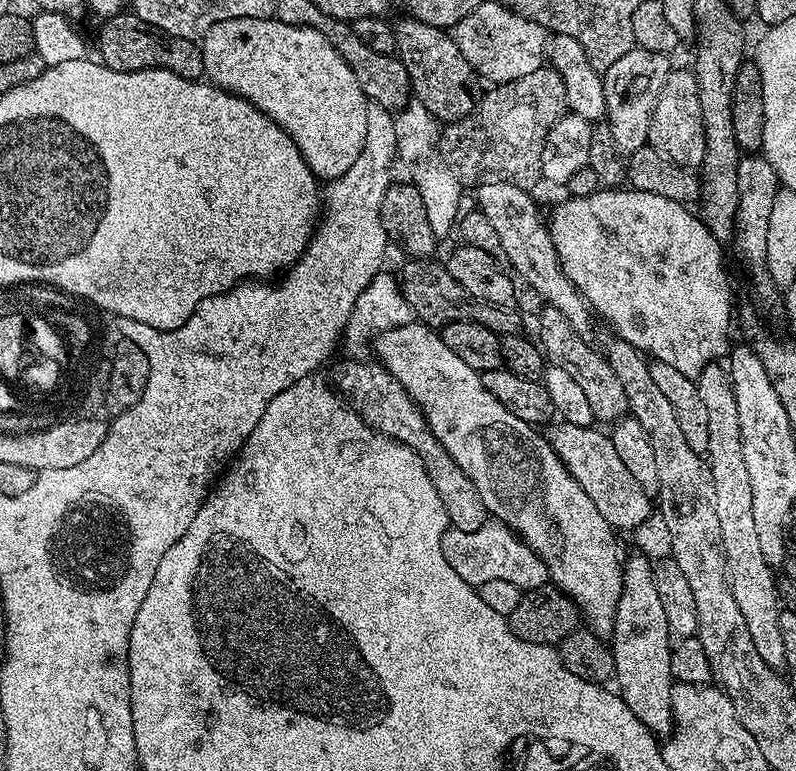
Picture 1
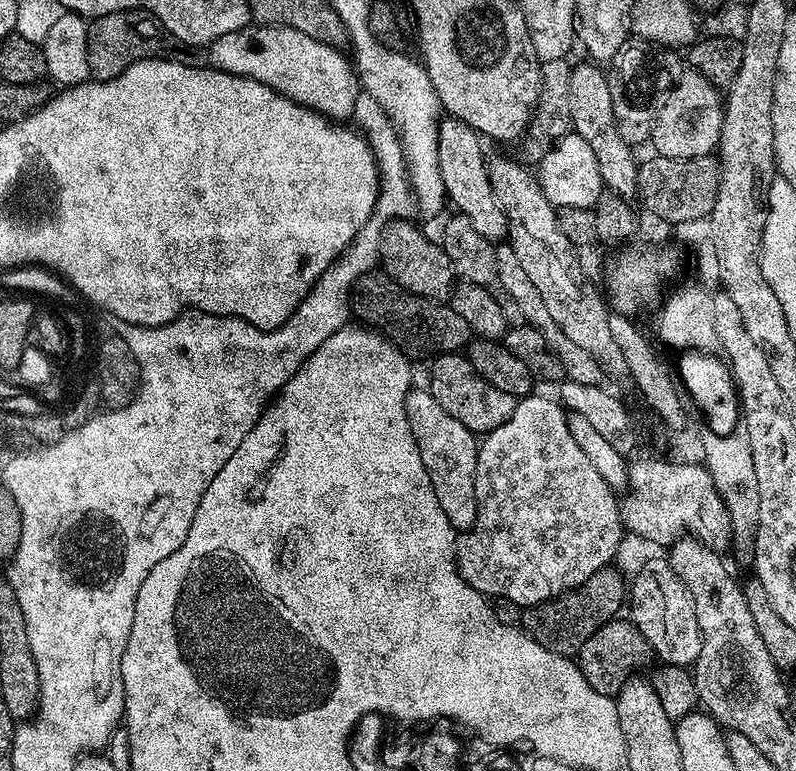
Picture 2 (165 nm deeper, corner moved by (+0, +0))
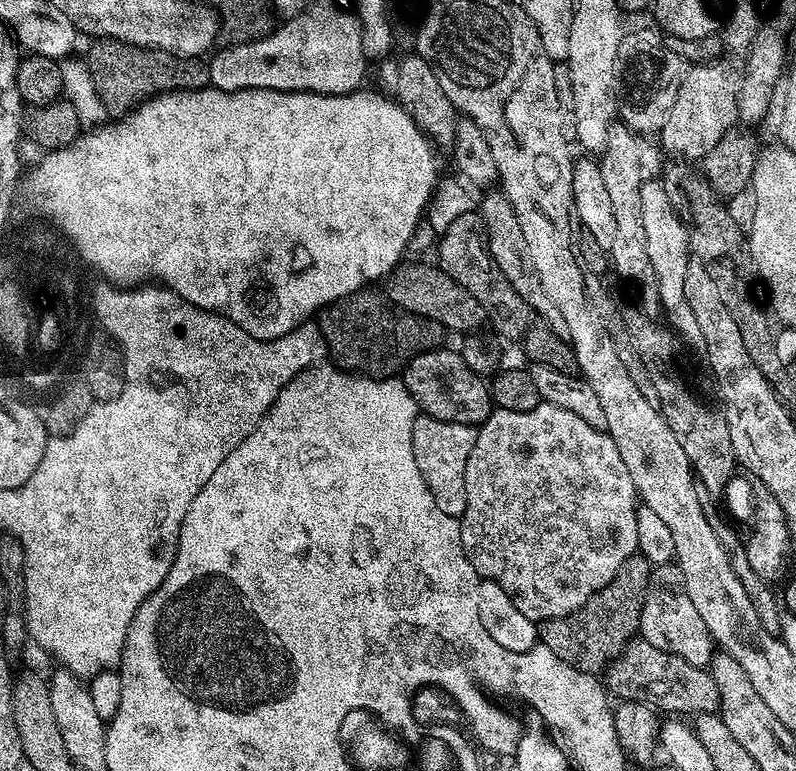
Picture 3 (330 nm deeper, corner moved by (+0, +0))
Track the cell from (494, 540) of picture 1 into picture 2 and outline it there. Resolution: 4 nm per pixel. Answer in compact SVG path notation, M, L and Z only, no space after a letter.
M533 394L517 399L514 414L502 422L502 426L495 428L493 432L487 433L479 441L476 450L476 473L474 474L474 494L478 502L478 514L472 527L461 531L456 537L456 564L460 567L462 578L470 582L470 586L479 588L481 592L492 598L503 598L513 600L521 606L541 604L551 600L554 596L561 596L571 588L579 588L590 574L609 567L613 563L616 551L620 548L620 539L626 536L624 523L620 521L620 504L617 493L594 470L590 458L586 458L585 452L579 448L578 442L574 442L574 434L570 434L568 425L568 412L555 399L548 396Z

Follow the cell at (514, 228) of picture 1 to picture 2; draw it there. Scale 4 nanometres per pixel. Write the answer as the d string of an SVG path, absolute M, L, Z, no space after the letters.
M455 118L441 119L438 130L438 162L442 166L442 182L449 201L456 203L455 211L474 222L474 230L486 239L500 242L507 237L508 219L500 204L494 198L494 190L488 177L486 151L482 145L480 133L469 124Z

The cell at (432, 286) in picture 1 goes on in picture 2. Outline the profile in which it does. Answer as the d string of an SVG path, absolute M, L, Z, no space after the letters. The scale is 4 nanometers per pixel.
M373 270L356 281L354 299L350 304L357 321L383 330L397 348L409 357L428 356L435 358L441 354L456 354L467 349L473 339L473 332L465 319L453 310L451 303L427 300L400 287L382 270Z

